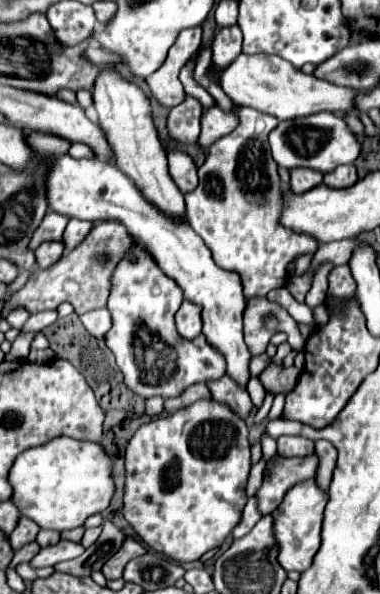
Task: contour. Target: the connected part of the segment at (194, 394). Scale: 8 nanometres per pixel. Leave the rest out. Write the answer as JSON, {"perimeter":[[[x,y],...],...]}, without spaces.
{"perimeter":[[[192,384],[190,388],[186,388],[186,392],[182,392],[182,402],[184,402],[184,406],[188,406],[188,404],[192,404],[192,402],[196,402],[196,400],[200,400],[200,398],[208,398],[210,396],[210,392],[208,392],[208,388],[206,388],[206,384]]]}

